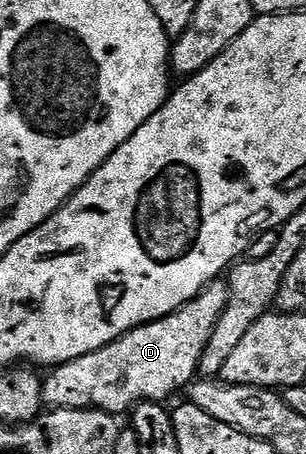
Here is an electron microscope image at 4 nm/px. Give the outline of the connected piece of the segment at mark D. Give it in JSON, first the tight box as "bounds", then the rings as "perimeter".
{"bounds":[43,278,229,414],"perimeter":[[[216,278],[199,292],[187,304],[183,304],[173,314],[125,333],[121,338],[109,342],[93,354],[73,358],[69,362],[50,369],[51,373],[43,376],[43,403],[48,409],[53,408],[96,408],[98,412],[112,414],[130,413],[136,404],[144,402],[163,402],[166,396],[174,394],[178,388],[186,389],[196,379],[201,362],[201,354],[221,318],[227,309],[229,288],[222,279]]]}

